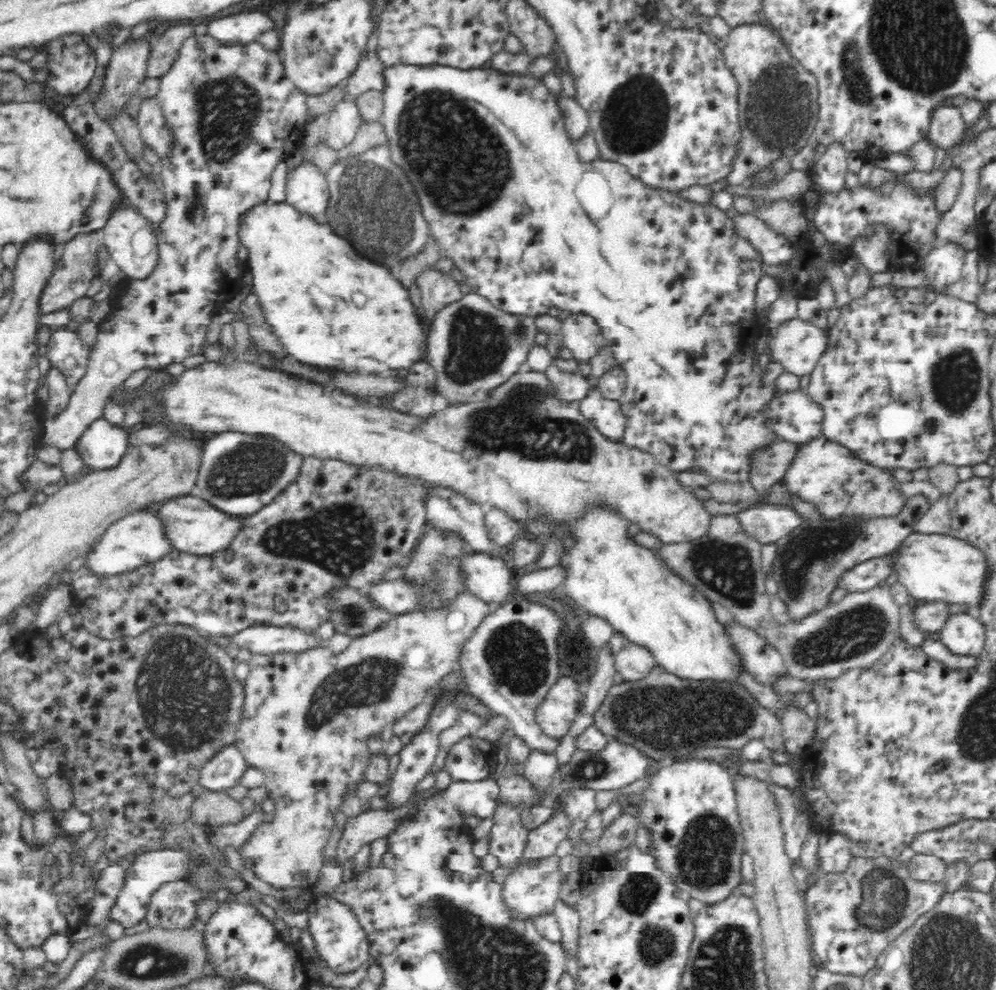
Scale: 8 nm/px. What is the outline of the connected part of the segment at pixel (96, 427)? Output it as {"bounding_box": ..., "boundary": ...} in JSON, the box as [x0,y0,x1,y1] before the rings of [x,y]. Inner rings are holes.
{"bounding_box":[74,416,127,469],"boundary":[[[102,416],[88,424],[74,447],[85,469],[112,468],[126,452],[127,432]]]}

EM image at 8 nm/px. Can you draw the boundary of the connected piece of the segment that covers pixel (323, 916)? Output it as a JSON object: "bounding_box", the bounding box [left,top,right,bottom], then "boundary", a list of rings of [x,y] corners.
{"bounding_box":[306,895,371,974],"boundary":[[[317,895],[306,907],[310,920],[308,920],[308,930],[310,931],[318,954],[323,962],[330,968],[332,973],[350,974],[355,972],[361,965],[371,961],[369,956],[370,941],[360,925],[356,913],[352,911],[344,902],[336,897]]]}

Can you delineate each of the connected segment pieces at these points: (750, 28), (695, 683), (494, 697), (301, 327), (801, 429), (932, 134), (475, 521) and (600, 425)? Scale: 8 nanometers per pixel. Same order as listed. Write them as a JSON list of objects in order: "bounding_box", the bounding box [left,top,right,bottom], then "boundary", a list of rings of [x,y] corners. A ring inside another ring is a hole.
[{"bounding_box":[707,24,818,192],"boundary":[[[742,24],[724,37],[725,46],[721,46],[727,68],[731,70],[738,82],[739,96],[739,125],[741,128],[741,142],[732,170],[726,178],[707,185],[712,192],[719,192],[727,187],[744,183],[749,174],[766,166],[766,162],[781,156],[796,155],[814,137],[814,127],[817,117],[818,82],[808,71],[802,69],[801,64],[790,54],[776,31],[762,24]]]},{"bounding_box":[594,666,783,762],"boundary":[[[658,666],[654,668],[653,672],[646,676],[646,678],[642,678],[638,682],[632,681],[620,681],[618,680],[612,688],[610,688],[608,694],[606,694],[605,701],[600,707],[599,712],[594,714],[594,727],[607,735],[613,736],[613,738],[621,742],[622,744],[629,744],[633,746],[636,750],[640,751],[646,758],[651,758],[653,761],[662,762],[670,760],[673,762],[674,760],[682,760],[685,761],[686,758],[690,758],[692,754],[694,754],[695,748],[703,748],[704,750],[708,750],[708,748],[731,748],[731,749],[741,749],[749,740],[752,739],[760,739],[763,741],[769,748],[770,752],[774,751],[782,751],[781,742],[783,736],[783,726],[781,721],[781,716],[779,716],[774,711],[767,709],[762,706],[758,699],[752,695],[752,692],[748,691],[748,689],[738,683],[736,680],[727,681],[727,680],[690,680],[685,679],[675,674],[672,674],[670,671]]]},{"bounding_box":[458,597,565,751],"boundary":[[[515,597],[511,600],[510,603],[504,603],[503,605],[499,605],[494,607],[494,610],[484,618],[483,624],[480,624],[480,627],[475,631],[475,635],[473,638],[464,644],[464,648],[462,654],[460,654],[460,662],[458,667],[460,671],[464,671],[464,681],[466,681],[466,685],[468,685],[468,692],[472,694],[480,703],[484,704],[493,715],[504,716],[508,722],[510,722],[510,729],[516,736],[519,736],[531,749],[538,749],[542,751],[555,751],[557,749],[559,741],[557,739],[553,739],[548,735],[544,734],[542,727],[538,724],[536,720],[536,710],[538,710],[540,704],[542,704],[542,700],[548,696],[548,692],[558,680],[560,680],[560,641],[565,634],[564,628],[564,620],[554,612],[554,610],[550,610],[548,606],[544,606],[544,604],[538,604],[538,602],[528,602],[528,600],[522,597]]]},{"bounding_box":[237,201,426,372],"boundary":[[[264,201],[249,208],[240,217],[237,239],[242,248],[246,248],[248,257],[244,261],[244,270],[251,274],[254,293],[256,294],[265,321],[269,324],[275,337],[280,341],[286,354],[306,364],[316,364],[322,368],[346,368],[346,370],[362,370],[362,372],[384,372],[386,370],[408,370],[415,360],[426,356],[426,335],[420,328],[416,307],[411,301],[409,290],[399,281],[397,274],[390,268],[370,264],[368,260],[360,258],[343,238],[332,232],[328,226],[316,222],[315,217],[293,207],[290,203]]]},{"bounding_box":[765,388,823,445],"boundary":[[[802,388],[778,392],[765,408],[766,428],[776,438],[803,445],[821,434],[823,412]]]},{"bounding_box":[927,103,966,151],"boundary":[[[950,103],[942,104],[933,111],[927,132],[928,142],[946,151],[962,142],[966,132],[965,124],[959,107]]]},{"bounding_box":[427,487,508,558],"boundary":[[[437,487],[435,492],[427,499],[427,521],[437,528],[458,532],[468,546],[468,550],[474,554],[490,555],[498,558],[507,558],[508,551],[500,549],[500,546],[493,540],[486,525],[487,508],[478,502],[471,500],[463,493],[456,492],[451,488]]]},{"bounding_box":[578,386,625,441],"boundary":[[[596,386],[578,402],[584,418],[587,418],[604,436],[611,441],[620,441],[625,429],[625,416],[619,401],[604,398]]]}]

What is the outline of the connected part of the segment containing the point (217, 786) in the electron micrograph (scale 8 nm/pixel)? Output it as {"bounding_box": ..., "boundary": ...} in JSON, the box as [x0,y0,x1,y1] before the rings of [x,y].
{"bounding_box":[199,743,250,791],"boundary":[[[235,743],[223,746],[201,772],[199,783],[208,791],[226,791],[238,786],[250,765]]]}

